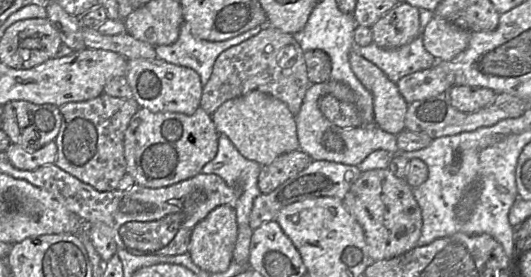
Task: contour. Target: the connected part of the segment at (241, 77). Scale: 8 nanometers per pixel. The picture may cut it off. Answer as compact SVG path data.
M266 25L255 36L217 57L210 78L203 85L200 108L212 115L226 101L259 90L283 101L296 116L310 84L304 50L294 35Z

